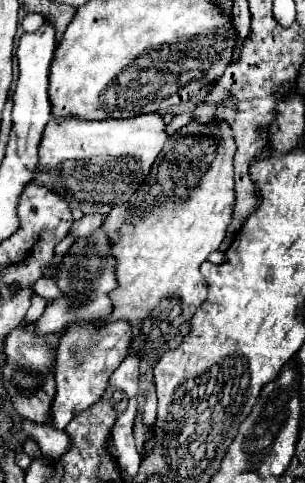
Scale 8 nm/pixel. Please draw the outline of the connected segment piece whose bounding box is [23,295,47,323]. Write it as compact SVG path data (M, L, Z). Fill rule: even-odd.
M33 295L31 307L29 307L29 311L27 311L27 315L25 315L23 323L35 323L35 321L37 321L37 319L43 315L43 309L45 309L45 305L47 305L47 301L45 301L43 297L39 297L39 295Z

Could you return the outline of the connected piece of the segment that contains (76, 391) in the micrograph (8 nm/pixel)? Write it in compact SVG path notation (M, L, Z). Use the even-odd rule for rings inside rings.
M89 321L71 323L69 331L61 337L57 347L54 366L56 393L51 403L51 427L65 429L65 425L81 411L89 409L107 389L109 375L127 357L131 341L129 323L107 323L103 327L93 327Z

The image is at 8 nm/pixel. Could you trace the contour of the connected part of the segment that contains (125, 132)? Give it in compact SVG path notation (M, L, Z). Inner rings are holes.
M159 113L101 121L51 119L39 143L39 167L35 167L35 179L31 181L63 195L71 209L77 207L85 215L107 215L139 189L163 145L165 123Z

